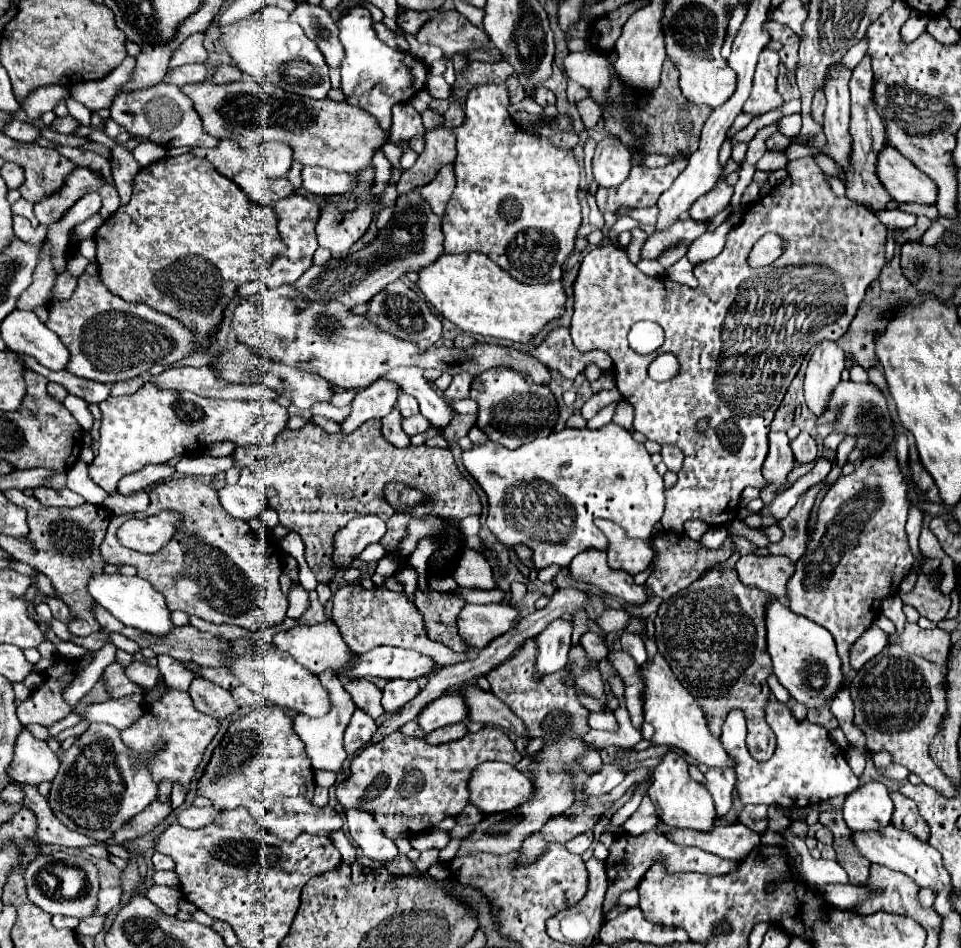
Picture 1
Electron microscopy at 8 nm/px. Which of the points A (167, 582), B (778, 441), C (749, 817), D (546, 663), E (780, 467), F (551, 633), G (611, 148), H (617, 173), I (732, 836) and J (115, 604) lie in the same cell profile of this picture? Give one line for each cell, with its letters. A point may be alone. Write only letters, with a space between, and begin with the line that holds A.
A
B E
C
D F
G H
I
J

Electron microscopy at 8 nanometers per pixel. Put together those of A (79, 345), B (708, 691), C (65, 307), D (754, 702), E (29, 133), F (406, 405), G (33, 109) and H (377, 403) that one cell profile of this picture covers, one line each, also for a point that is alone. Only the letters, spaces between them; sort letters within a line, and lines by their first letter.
A C
B D
E
F
G
H

